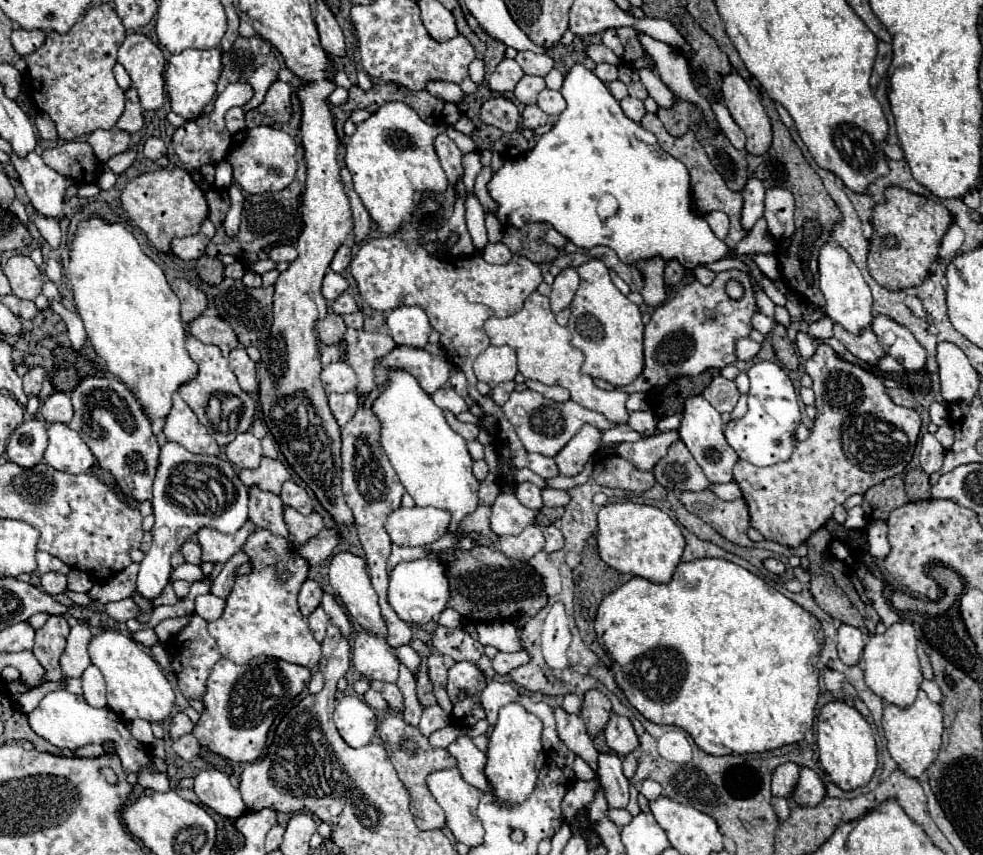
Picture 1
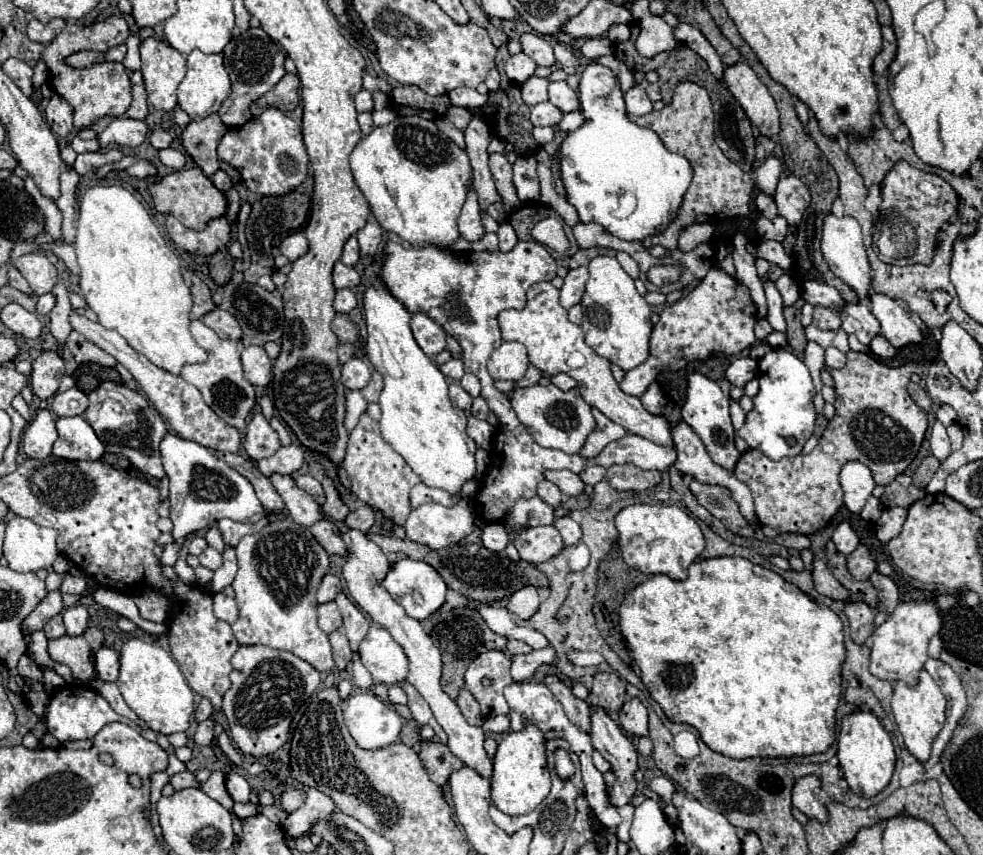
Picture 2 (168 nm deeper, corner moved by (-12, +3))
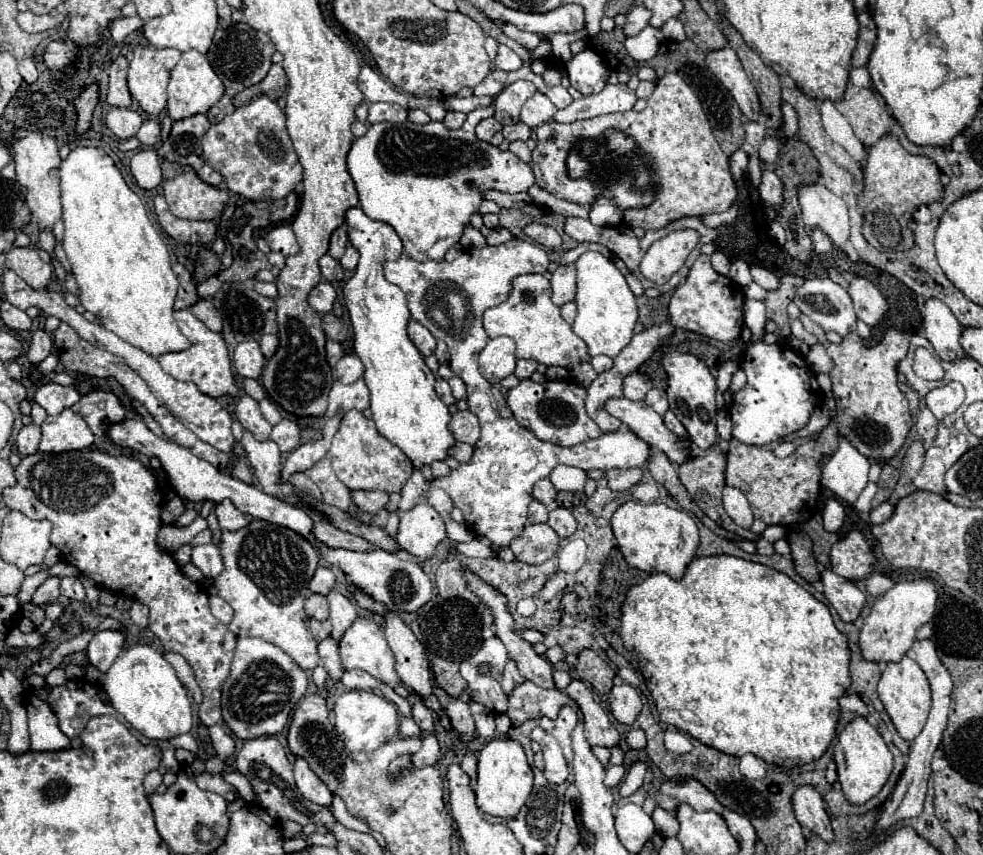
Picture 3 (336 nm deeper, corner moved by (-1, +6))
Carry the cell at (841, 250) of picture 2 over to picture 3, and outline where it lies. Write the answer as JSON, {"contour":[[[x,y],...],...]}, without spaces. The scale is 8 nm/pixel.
{"contour":[[[799,185],[797,199],[807,227],[823,229],[831,241],[843,249],[849,239],[849,215],[841,197],[831,193],[825,185]]]}

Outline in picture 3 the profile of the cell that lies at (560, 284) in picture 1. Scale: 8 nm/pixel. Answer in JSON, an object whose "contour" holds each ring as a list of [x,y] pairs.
{"contour":[[[559,265],[551,275],[553,287],[553,303],[565,305],[575,299],[575,267],[573,265]]]}

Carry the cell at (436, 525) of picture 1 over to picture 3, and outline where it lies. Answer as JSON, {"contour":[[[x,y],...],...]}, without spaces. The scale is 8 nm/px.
{"contour":[[[415,505],[413,509],[401,513],[397,545],[419,561],[429,559],[435,547],[447,537],[445,525],[439,513],[429,505]]]}

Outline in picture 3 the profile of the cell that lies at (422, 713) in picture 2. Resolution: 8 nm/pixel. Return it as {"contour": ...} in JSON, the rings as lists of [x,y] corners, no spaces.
{"contour":[[[415,701],[415,703],[413,703],[413,719],[415,719],[415,723],[417,723],[425,733],[433,733],[433,731],[435,731],[433,715],[431,715],[431,711],[429,711],[421,701]]]}

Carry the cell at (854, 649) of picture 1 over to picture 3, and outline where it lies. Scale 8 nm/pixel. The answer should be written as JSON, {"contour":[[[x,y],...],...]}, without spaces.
{"contour":[[[823,569],[821,583],[823,595],[837,609],[839,617],[843,621],[855,621],[865,605],[865,593],[859,591],[859,587],[853,581],[835,575],[831,569]]]}

